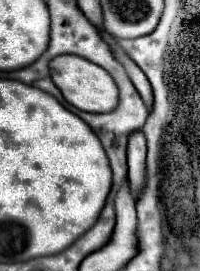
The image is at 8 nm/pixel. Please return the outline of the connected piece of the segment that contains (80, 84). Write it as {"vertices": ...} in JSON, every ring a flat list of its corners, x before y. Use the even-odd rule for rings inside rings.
{"vertices":[[62,55,50,61,50,77,54,85,62,91,64,99,76,109,90,111,90,113,106,113,112,111,114,103,118,101,118,87,114,87,114,79,102,67,78,55]]}

